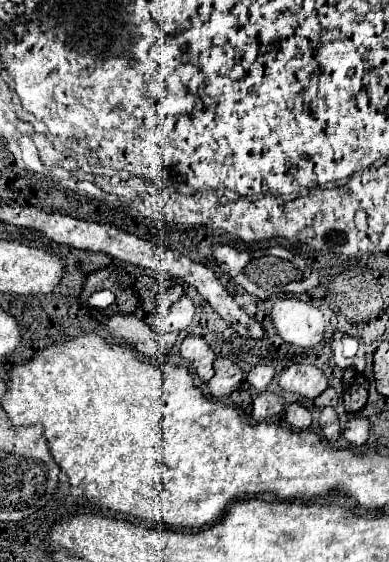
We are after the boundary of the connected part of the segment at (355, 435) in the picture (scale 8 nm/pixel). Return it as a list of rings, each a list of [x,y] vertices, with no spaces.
[[[366,418],[350,420],[348,428],[344,430],[344,438],[352,446],[362,446],[368,440],[368,420]]]

